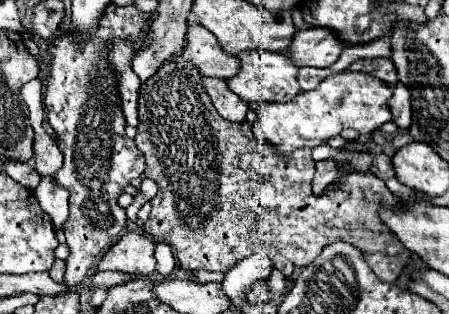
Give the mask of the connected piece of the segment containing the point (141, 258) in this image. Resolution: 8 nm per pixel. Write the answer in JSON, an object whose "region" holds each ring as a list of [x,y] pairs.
{"region":[[[128,232],[102,256],[96,270],[120,270],[136,276],[148,276],[156,270],[154,242],[148,236]]]}

